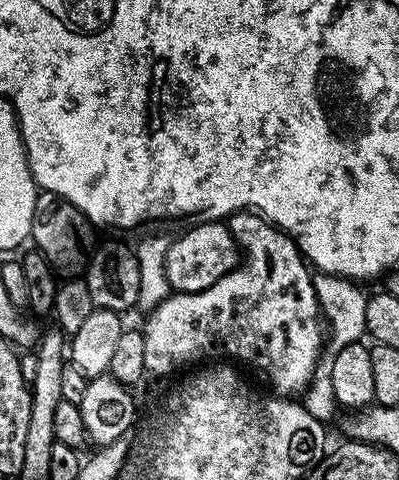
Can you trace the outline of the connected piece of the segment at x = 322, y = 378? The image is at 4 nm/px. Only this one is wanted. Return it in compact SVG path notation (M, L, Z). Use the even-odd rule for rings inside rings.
M317 272L313 276L313 289L316 291L319 312L322 313L327 326L328 333L332 335L332 342L327 342L322 356L314 368L314 378L310 381L305 393L301 396L300 404L305 407L310 415L318 422L328 425L331 424L338 404L334 395L332 386L332 370L334 359L345 346L361 342L367 334L365 322L365 308L367 307L367 294L361 292L361 289L355 282L349 278L332 276L330 273Z

